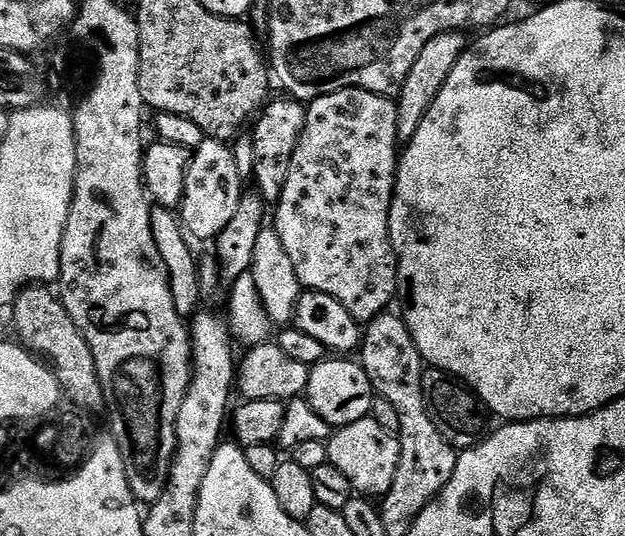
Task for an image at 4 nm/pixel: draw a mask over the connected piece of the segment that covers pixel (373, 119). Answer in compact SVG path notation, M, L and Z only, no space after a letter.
M337 89L321 92L307 106L306 127L302 131L302 139L298 139L298 147L290 159L290 175L286 175L286 187L282 187L282 195L275 202L276 222L274 228L278 239L282 239L282 247L286 247L286 255L290 255L290 263L294 263L294 271L298 274L301 286L305 290L322 291L326 295L334 295L346 311L356 321L367 323L379 313L385 312L388 305L398 293L396 284L396 252L390 239L390 207L392 196L396 190L396 170L398 168L398 150L402 143L398 139L398 111L397 102L391 96L383 93L371 93L365 89Z

